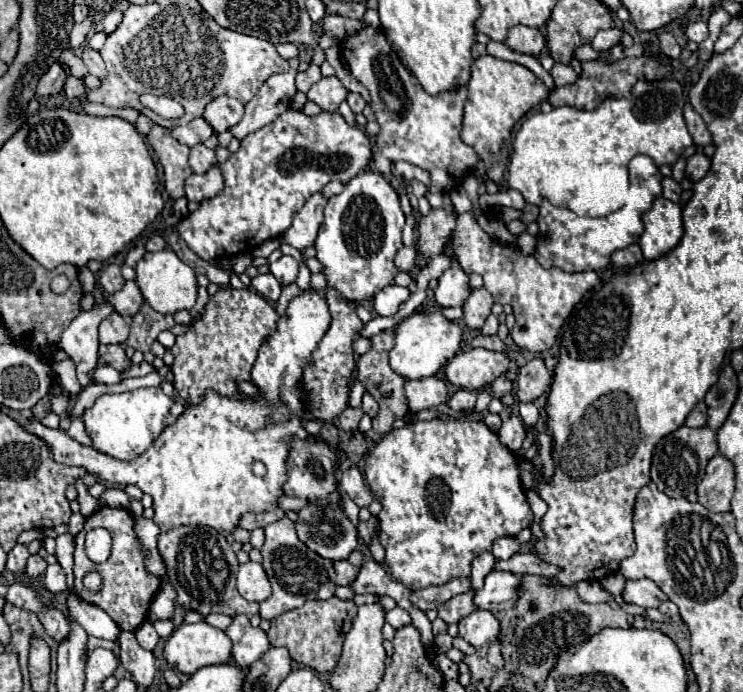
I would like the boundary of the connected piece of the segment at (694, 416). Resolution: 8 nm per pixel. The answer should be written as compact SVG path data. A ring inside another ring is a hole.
M701 401L701 403L697 403L697 407L689 413L685 425L687 425L687 427L705 427L705 423L707 423L707 405Z

